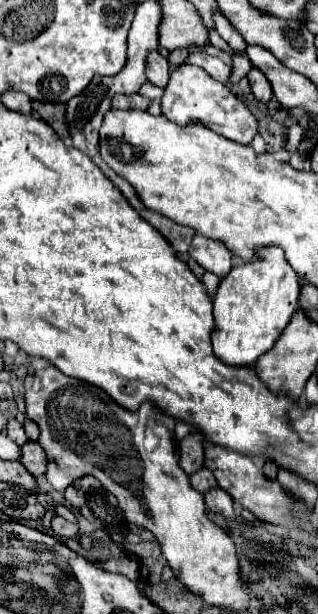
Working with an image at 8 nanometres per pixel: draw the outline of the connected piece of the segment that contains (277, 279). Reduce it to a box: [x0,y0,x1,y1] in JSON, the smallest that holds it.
[211,248,299,366]

